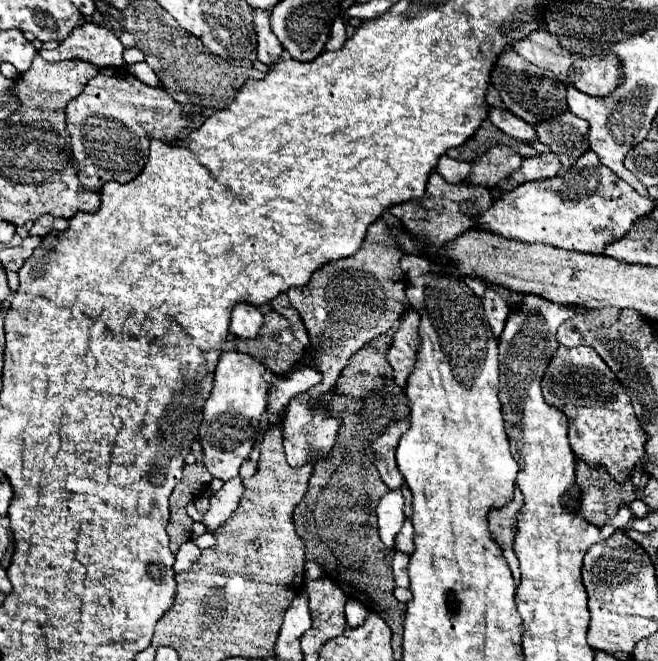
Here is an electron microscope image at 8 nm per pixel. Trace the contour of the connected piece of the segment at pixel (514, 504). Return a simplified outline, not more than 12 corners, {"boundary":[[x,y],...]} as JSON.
{"boundary":[[516,488],[514,500],[502,510],[490,512],[490,530],[502,550],[508,546],[516,584],[520,582],[514,554],[516,516],[524,496]]}

